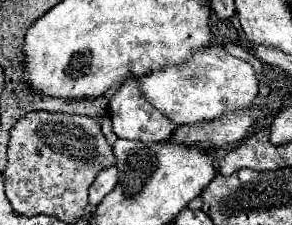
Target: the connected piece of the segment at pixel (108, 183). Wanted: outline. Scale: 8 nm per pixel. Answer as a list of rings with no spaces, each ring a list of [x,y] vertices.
[[[117,167],[103,169],[103,171],[95,177],[95,181],[93,181],[91,189],[89,189],[89,205],[95,207],[97,203],[101,203],[101,199],[103,199],[107,193],[111,193],[111,191],[115,189],[115,185],[117,185]]]

